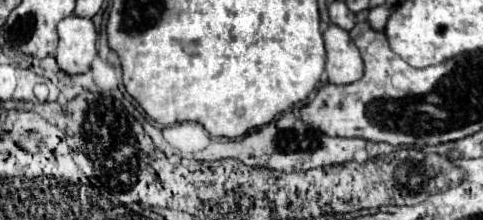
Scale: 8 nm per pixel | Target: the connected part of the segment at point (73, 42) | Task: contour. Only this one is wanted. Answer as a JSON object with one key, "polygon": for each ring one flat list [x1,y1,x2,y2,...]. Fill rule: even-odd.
{"polygon":[[68,16,58,24,58,54,56,62,66,74,84,74,96,58,96,28,92,20]]}

